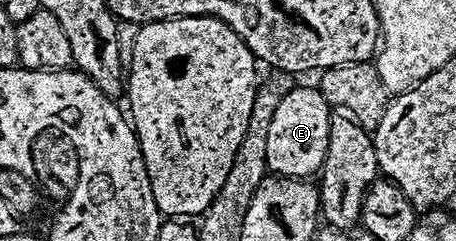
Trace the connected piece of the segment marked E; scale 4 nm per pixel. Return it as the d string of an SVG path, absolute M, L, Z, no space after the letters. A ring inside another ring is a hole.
M315 86L296 87L293 91L284 91L272 114L268 126L268 138L264 140L263 152L268 160L268 171L277 175L290 175L293 177L312 177L324 166L324 159L328 156L328 142L330 141L330 125L333 112L330 105L324 100L324 95Z

